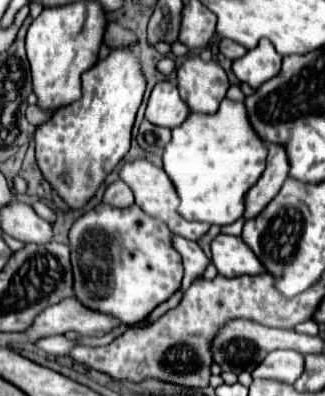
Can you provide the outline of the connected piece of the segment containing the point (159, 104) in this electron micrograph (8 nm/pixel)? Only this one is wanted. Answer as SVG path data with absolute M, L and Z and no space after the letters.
M169 80L159 82L149 96L145 120L153 122L155 126L175 128L175 126L183 124L187 120L187 116L189 116L189 110L177 92L177 86Z

